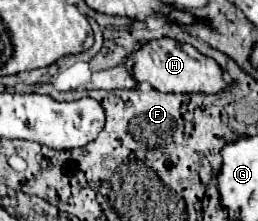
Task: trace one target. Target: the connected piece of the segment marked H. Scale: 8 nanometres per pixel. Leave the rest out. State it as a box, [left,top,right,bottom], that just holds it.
[128,38,228,94]

